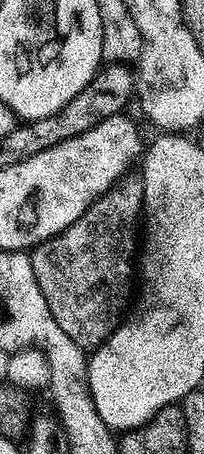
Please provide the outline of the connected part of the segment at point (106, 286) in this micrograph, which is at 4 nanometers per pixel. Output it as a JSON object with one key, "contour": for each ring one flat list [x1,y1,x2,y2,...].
{"contour":[[124,175,106,194,96,198,77,222,29,252,37,286,41,286,57,326,84,350,94,349,107,339,120,323,127,304,135,219,140,219,143,212,143,182,138,175,131,175]]}

